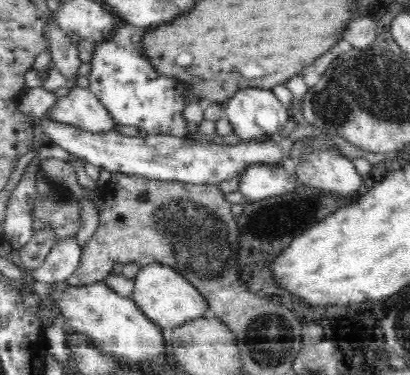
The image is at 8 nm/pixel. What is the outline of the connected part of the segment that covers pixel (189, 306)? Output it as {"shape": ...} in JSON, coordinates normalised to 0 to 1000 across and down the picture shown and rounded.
{"shape":[[[376,699],[344,712],[327,741],[320,797],[341,827],[400,885],[412,885],[454,859],[490,848],[507,827],[507,803],[488,776],[415,709]]]}

